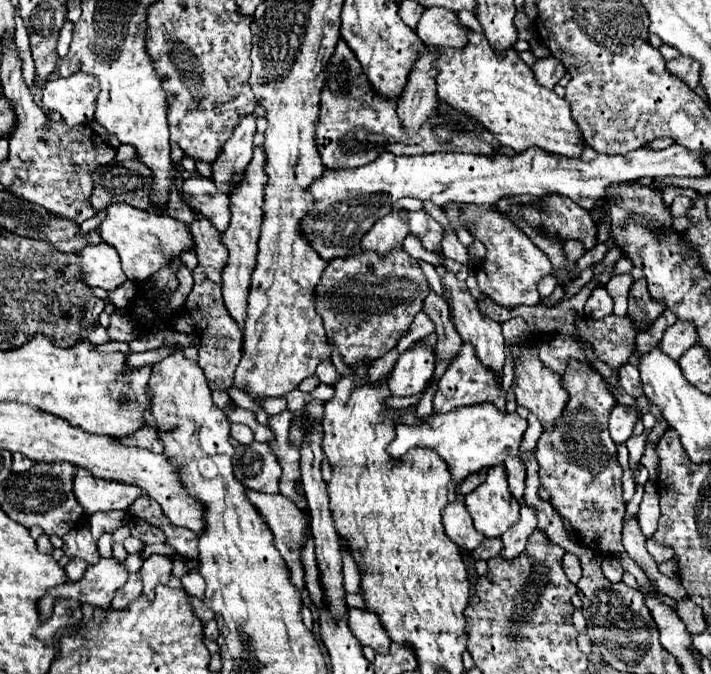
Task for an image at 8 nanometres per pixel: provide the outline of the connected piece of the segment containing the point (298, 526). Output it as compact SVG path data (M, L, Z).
M247 489L247 497L259 509L259 513L265 517L265 521L275 537L275 547L279 549L281 557L287 561L287 567L291 569L291 581L301 591L303 589L303 565L299 561L299 553L303 551L303 541L307 541L307 537L311 537L307 513L303 513L303 509L299 509L293 501L287 501L287 497L283 497L281 493L265 495L265 493L255 493L255 491Z

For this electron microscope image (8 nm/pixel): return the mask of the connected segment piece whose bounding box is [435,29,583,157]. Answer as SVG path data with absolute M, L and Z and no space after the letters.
M469 29L467 45L463 49L441 49L435 59L435 69L435 81L441 85L437 87L439 99L471 115L489 129L503 147L511 147L517 153L529 147L541 147L555 155L581 155L581 131L571 117L567 101L557 97L555 91L535 83L533 71L521 61L515 49L497 55L483 33Z

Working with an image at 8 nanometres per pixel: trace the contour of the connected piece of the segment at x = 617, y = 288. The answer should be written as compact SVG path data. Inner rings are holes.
M621 274L613 276L606 284L605 289L615 302L614 314L627 316L628 295L633 283L634 280L630 274Z

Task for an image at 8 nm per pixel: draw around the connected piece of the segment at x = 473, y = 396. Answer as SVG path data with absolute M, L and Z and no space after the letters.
M463 345L461 351L457 353L455 361L451 363L451 367L439 379L439 391L437 391L435 399L433 399L433 411L447 413L447 411L451 411L455 407L481 405L481 403L493 403L499 411L505 411L505 393L497 385L495 379L497 377L479 363L479 359L475 357L475 351L471 349L471 345Z

